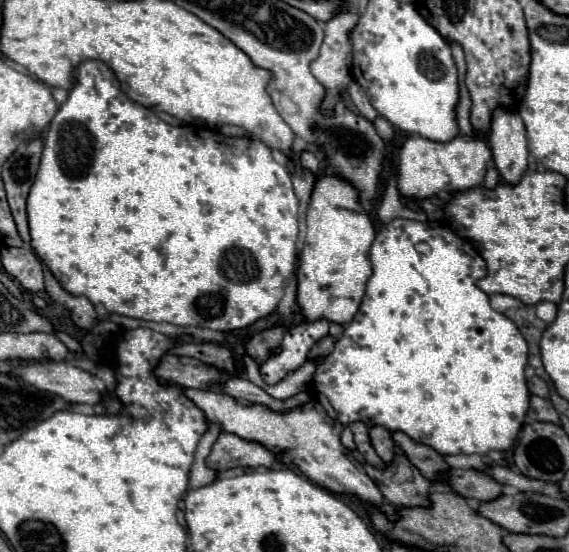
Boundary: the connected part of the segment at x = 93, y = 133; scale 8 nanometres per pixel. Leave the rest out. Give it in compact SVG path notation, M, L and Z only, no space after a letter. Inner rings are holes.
M88 60L76 68L76 84L70 90L66 104L60 106L48 128L42 162L28 194L26 210L32 252L48 266L48 270L66 292L72 296L84 294L92 304L102 304L108 312L148 322L170 322L176 326L198 326L222 332L248 328L276 310L294 272L298 240L298 198L292 190L287 162L288 157L284 153L271 150L254 138L226 138L222 134L212 134L206 128L198 132L192 126L170 126L148 108L132 102L114 78L114 72L104 62Z

